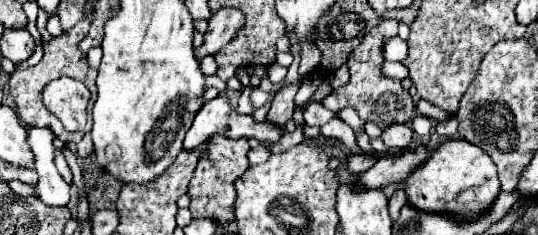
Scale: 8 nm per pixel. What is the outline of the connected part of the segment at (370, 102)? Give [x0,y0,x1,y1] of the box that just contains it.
[323,21,415,129]

